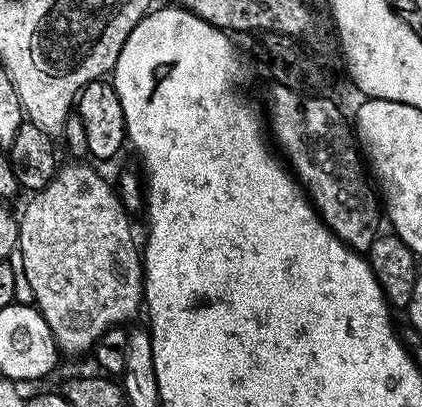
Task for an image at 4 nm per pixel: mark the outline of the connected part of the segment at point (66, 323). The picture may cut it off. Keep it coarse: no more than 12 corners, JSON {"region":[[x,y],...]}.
{"region":[[60,165],[19,219],[34,307],[64,355],[141,314],[116,187]]}

